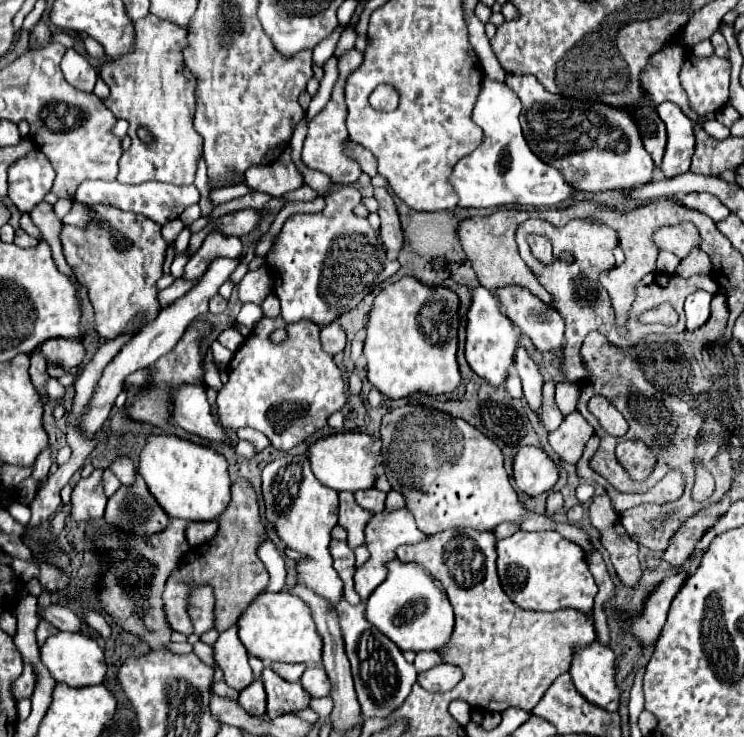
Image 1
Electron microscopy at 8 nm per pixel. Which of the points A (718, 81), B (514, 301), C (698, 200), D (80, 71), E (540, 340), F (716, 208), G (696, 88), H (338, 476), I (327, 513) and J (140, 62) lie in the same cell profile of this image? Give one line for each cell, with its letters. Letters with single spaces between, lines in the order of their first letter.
A G
B E
C F
D
H
I
J

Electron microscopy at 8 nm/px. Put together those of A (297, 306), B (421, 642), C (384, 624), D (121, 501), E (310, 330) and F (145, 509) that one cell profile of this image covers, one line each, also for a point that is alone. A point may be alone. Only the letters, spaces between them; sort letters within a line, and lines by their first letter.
A
B C
D F
E

